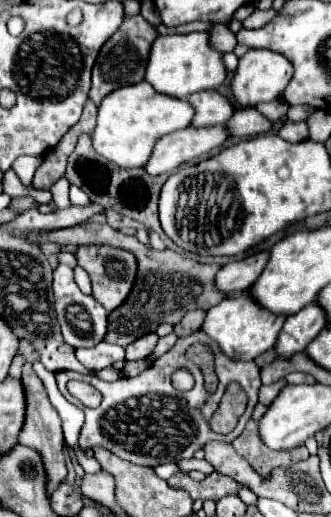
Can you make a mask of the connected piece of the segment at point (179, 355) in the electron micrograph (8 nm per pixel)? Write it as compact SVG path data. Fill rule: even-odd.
M197 331L189 337L181 337L181 339L177 339L175 347L169 349L165 355L161 355L157 361L153 361L153 365L149 369L145 369L137 377L121 377L113 383L105 383L97 377L75 373L75 371L57 371L55 377L57 377L59 391L63 393L63 397L67 401L77 405L85 413L85 423L83 423L81 433L79 433L79 449L87 451L93 447L105 447L107 451L113 451L115 455L119 455L125 461L131 461L135 465L155 467L161 463L175 463L179 459L191 459L193 453L197 449L201 449L207 441L217 439L217 441L231 443L237 435L241 435L241 431L243 431L245 423L249 421L251 411L257 403L257 391L261 387L259 367L255 365L255 361L233 363L231 359L223 359L223 353L219 351L219 347L215 347L215 343L207 343L207 341L209 339L207 339L207 335L203 335L203 331ZM193 343L207 343L215 355L215 373L219 377L219 387L217 387L217 393L213 397L209 397L205 393L203 375L201 375L199 367L185 359L185 349L191 347ZM177 369L187 369L193 375L195 385L191 391L181 393L173 387L171 375ZM69 379L83 379L83 381L91 383L103 395L101 405L97 409L89 409L81 401L71 397L69 391L65 389ZM229 383L239 383L243 387L243 391L247 393L249 403L247 403L245 413L239 417L237 427L231 433L221 435L209 427L209 419L217 411L219 401L225 395L225 389Z

